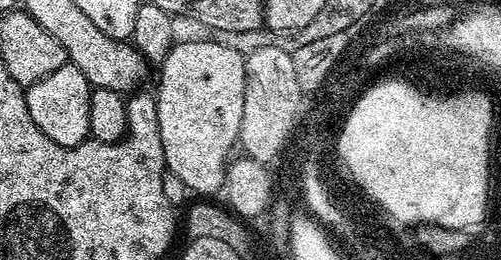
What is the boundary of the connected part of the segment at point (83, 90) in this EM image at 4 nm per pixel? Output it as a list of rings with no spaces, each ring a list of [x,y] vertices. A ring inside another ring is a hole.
[[[65,62],[55,73],[43,77],[43,81],[32,83],[25,91],[27,110],[31,121],[43,129],[54,148],[74,147],[90,138],[89,133],[89,93],[90,83],[73,63]]]

